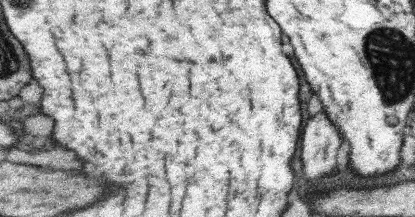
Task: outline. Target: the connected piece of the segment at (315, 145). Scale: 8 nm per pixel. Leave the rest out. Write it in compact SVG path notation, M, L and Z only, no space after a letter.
M324 110L309 118L303 133L304 173L310 185L318 185L336 167L336 153L342 145L342 134Z

